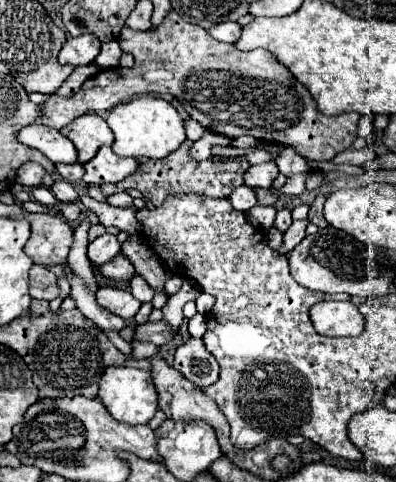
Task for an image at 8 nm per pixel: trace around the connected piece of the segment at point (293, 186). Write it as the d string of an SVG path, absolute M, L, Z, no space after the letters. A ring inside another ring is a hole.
M299 173L287 179L286 184L278 190L278 193L282 194L302 194L305 188L305 182L308 177L308 173Z

